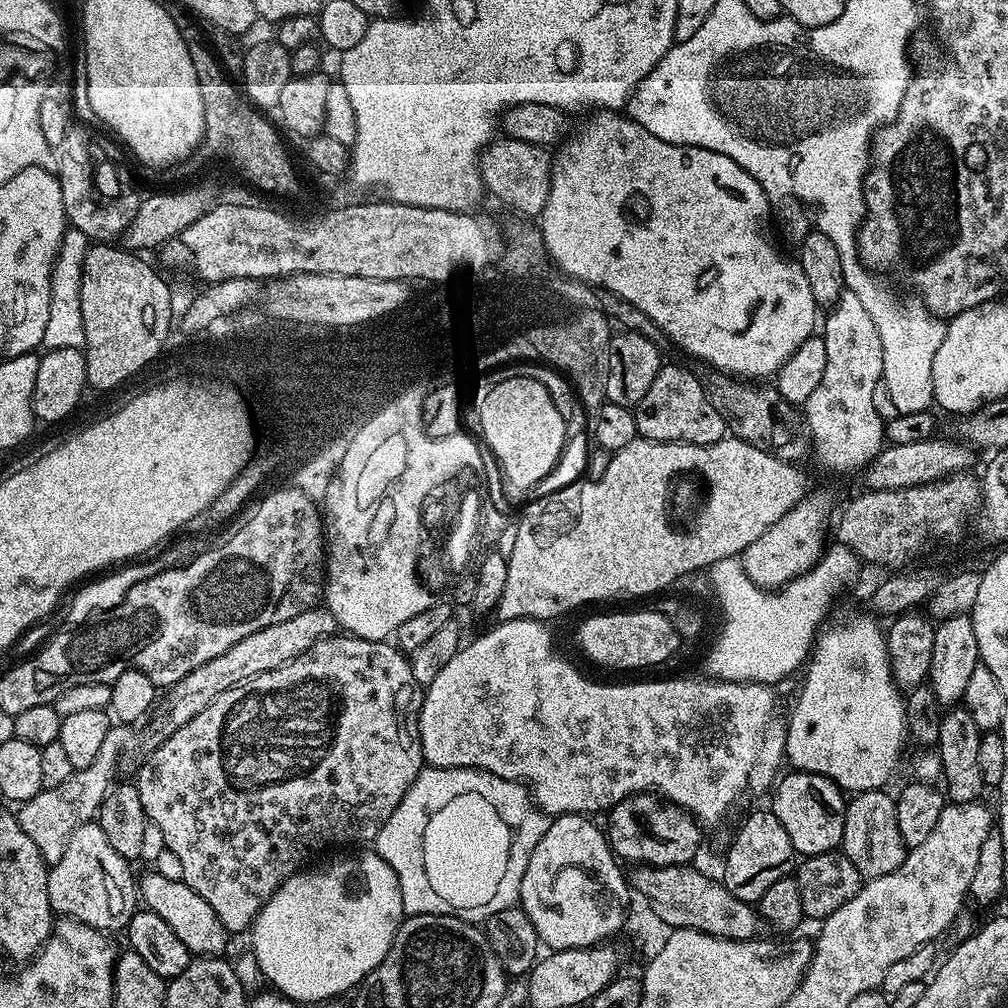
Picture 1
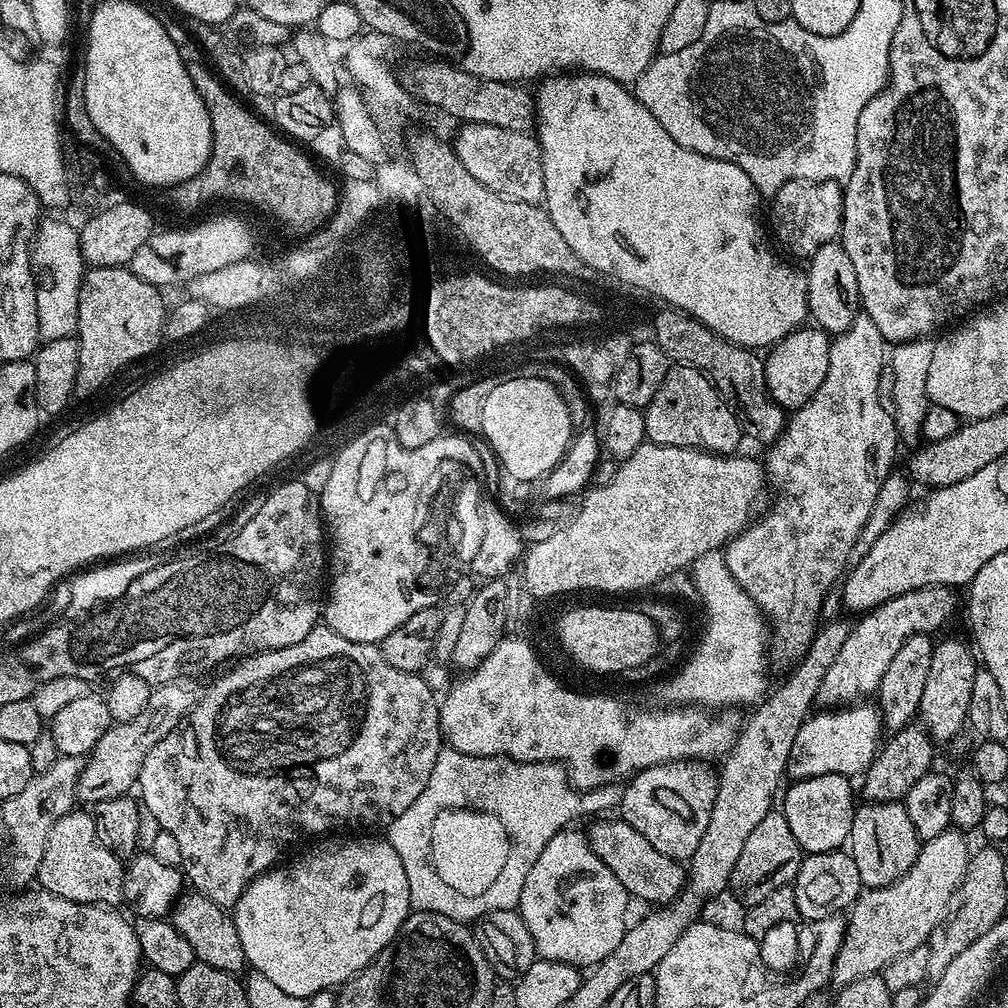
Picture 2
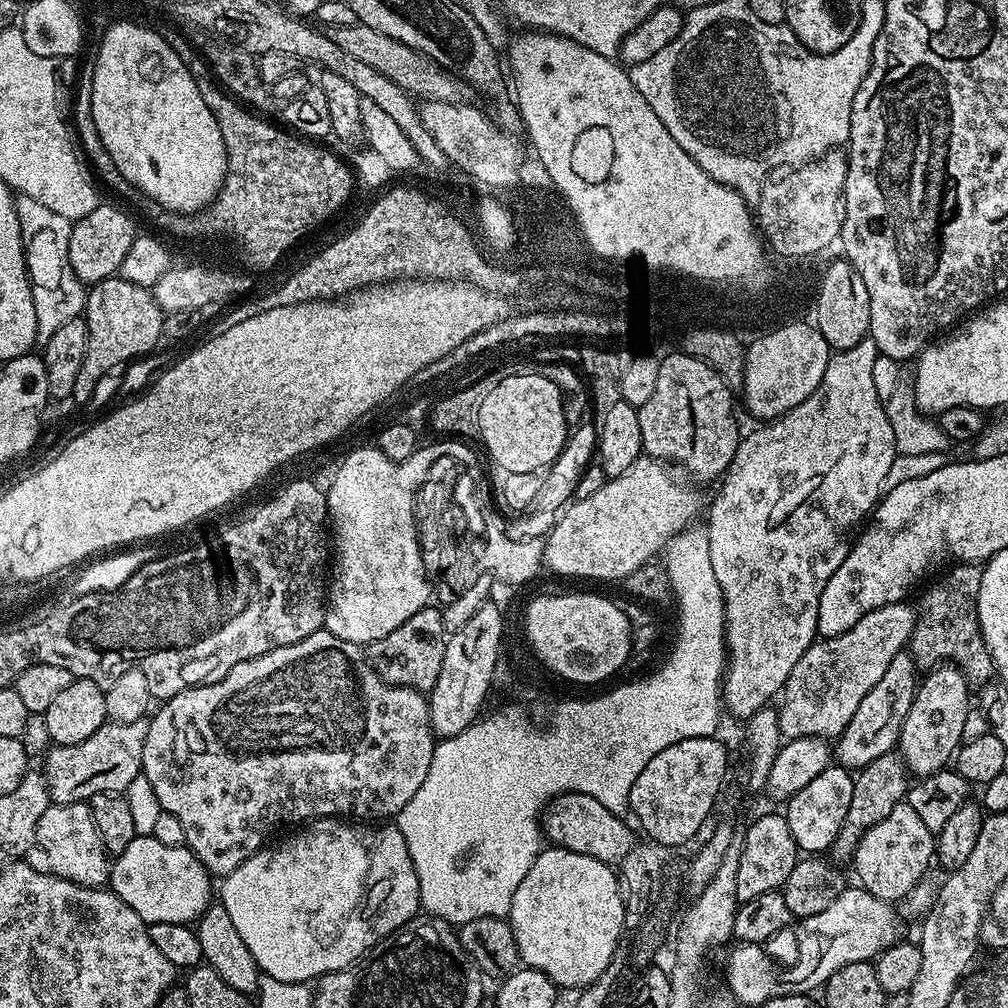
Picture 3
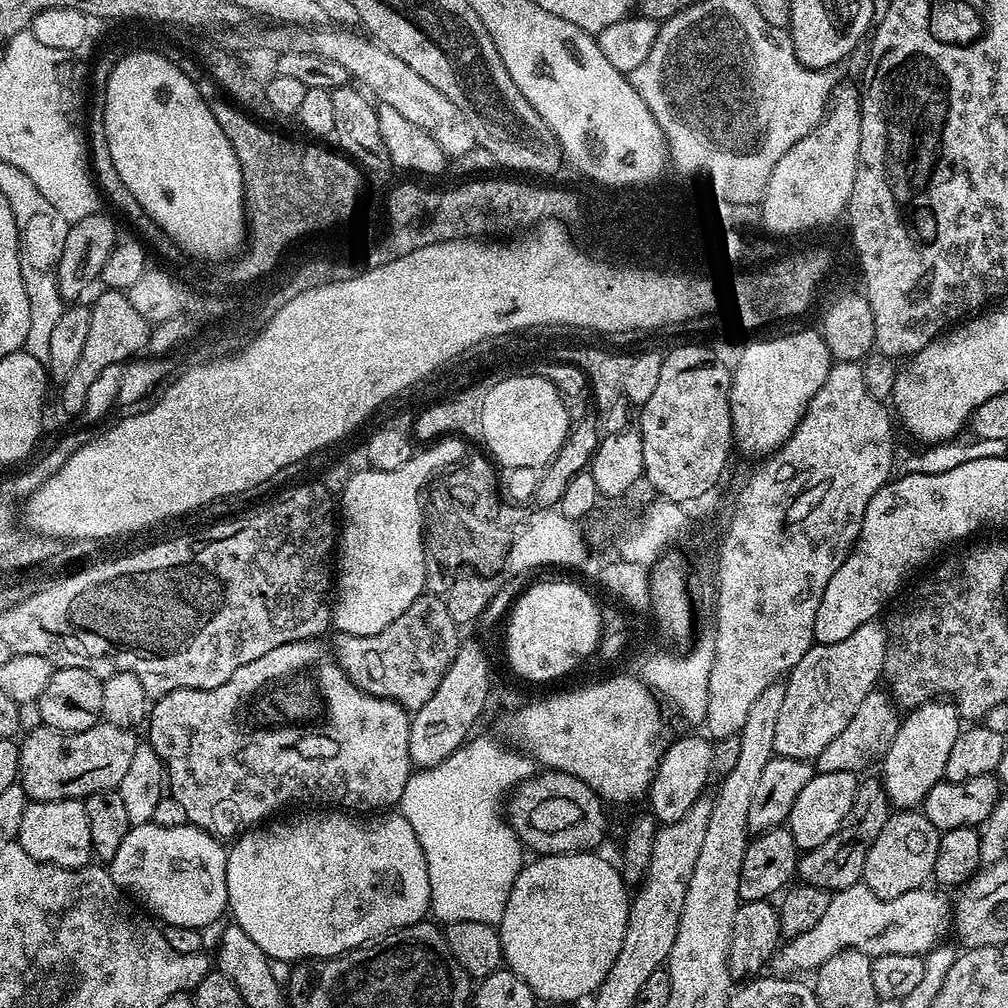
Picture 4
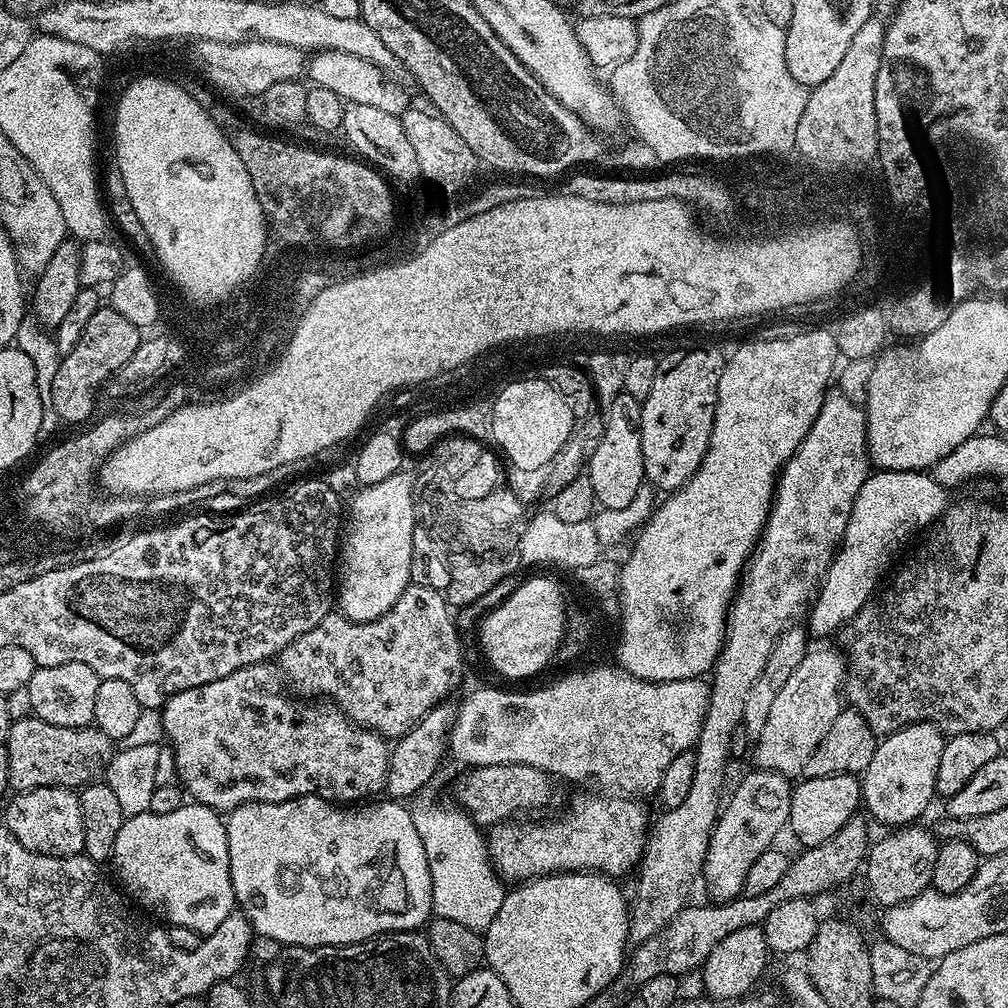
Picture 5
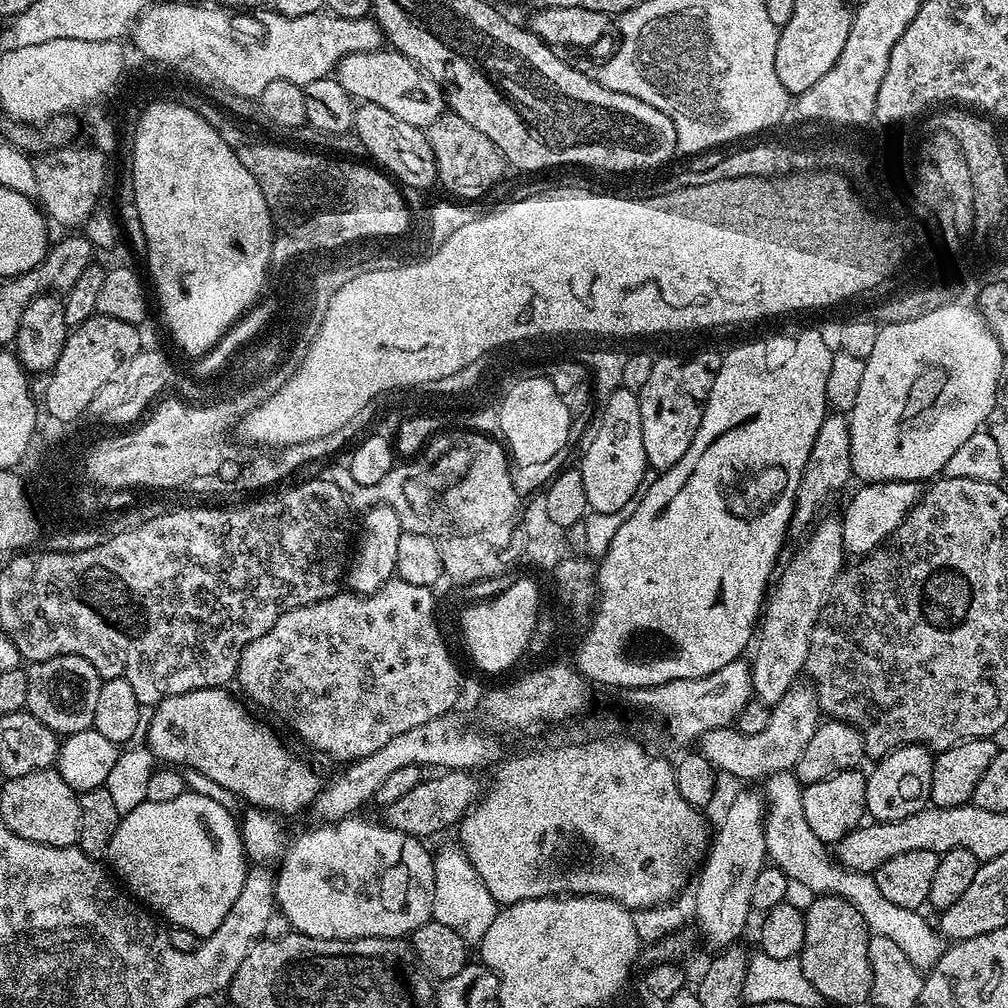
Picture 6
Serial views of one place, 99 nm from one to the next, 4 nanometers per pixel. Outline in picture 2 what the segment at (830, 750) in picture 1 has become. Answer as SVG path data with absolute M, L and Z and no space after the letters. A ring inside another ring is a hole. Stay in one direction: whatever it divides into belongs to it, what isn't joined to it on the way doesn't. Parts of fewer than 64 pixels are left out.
M856 702L851 706L840 706L835 710L820 710L820 713L809 715L794 738L793 750L789 754L787 775L793 781L805 780L806 778L818 778L822 774L838 774L849 778L859 777L870 766L875 758L878 745L881 743L882 721L879 711L872 708L868 702Z

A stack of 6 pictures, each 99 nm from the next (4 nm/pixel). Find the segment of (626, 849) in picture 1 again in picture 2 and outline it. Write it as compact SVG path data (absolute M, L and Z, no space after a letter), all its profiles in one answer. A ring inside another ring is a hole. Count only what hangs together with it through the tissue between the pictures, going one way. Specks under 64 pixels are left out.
M667 760L664 764L650 766L637 772L623 785L619 815L654 850L666 854L671 860L687 862L691 860L706 826L710 826L710 810L714 810L717 773L712 772L707 763L698 760Z

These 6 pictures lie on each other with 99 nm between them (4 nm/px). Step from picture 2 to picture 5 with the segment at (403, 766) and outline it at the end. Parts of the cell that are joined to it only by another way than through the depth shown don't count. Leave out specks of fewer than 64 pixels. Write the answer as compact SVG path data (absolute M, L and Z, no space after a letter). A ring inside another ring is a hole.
M261 662L234 670L234 674L218 678L218 682L182 690L162 705L164 732L172 743L179 783L195 803L227 814L248 802L286 802L295 796L321 796L337 805L348 806L385 791L389 741L379 732L371 732L348 719L331 702L308 702L303 708L299 699L291 700L284 693L284 688L279 667L272 662Z

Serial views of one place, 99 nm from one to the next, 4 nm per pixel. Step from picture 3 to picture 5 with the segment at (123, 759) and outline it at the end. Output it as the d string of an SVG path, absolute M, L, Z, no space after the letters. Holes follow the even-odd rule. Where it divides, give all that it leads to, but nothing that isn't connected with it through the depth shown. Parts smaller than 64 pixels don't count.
M31 715L13 720L6 741L8 749L8 786L13 793L45 788L67 786L79 790L95 781L105 771L114 755L114 742L95 726L67 728L42 722L42 718Z

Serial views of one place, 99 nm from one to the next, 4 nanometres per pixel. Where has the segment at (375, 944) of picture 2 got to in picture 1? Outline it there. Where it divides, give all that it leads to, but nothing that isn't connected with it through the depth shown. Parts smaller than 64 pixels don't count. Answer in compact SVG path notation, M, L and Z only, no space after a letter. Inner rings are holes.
M374 850L353 852L356 852L353 856L336 860L325 868L309 867L295 872L269 898L252 923L250 951L256 955L261 977L267 983L269 980L272 983L269 985L280 995L301 1005L316 1004L319 1000L340 996L352 987L353 991L363 984L364 979L378 966L378 962L386 958L401 922L406 919L402 890L394 870Z

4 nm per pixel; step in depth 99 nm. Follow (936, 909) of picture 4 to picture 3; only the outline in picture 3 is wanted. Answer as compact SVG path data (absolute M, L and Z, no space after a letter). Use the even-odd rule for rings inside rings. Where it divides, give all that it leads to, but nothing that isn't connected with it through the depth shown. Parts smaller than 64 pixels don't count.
M846 886L822 914L803 917L795 925L796 948L800 951L800 964L808 972L802 969L788 968L785 972L776 972L772 976L772 968L764 957L764 948L758 944L741 943L740 948L732 952L728 960L728 984L733 997L738 998L741 1005L748 1004L752 996L748 993L748 987L756 976L756 988L764 992L765 997L790 996L796 993L811 993L811 980L816 986L822 986L842 966L850 962L872 962L884 951L885 948L894 946L901 939L900 920L891 903L887 900L874 898L865 888L859 886Z

